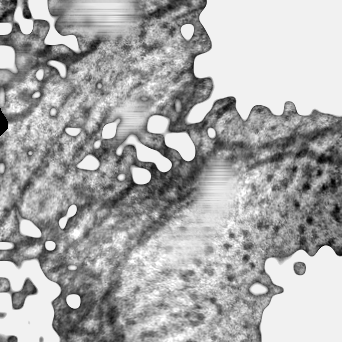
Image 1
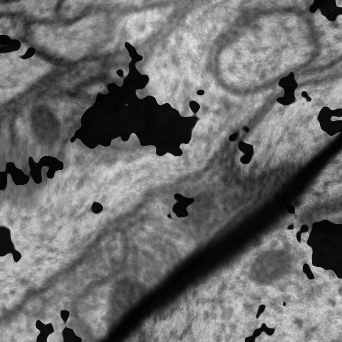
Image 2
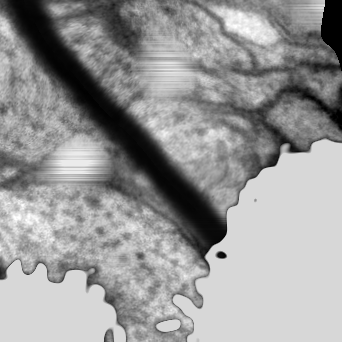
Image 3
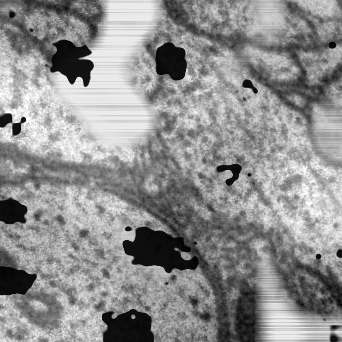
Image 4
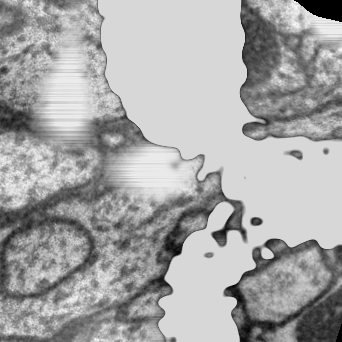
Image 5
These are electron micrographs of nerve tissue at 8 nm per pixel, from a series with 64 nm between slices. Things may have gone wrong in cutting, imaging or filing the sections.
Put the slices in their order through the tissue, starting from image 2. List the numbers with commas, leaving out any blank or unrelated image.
2, 5, 3, 4, 1

